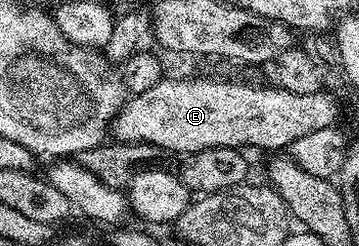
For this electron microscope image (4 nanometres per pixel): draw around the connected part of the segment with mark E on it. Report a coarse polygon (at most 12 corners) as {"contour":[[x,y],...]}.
{"contour":[[208,77],[131,96],[117,141],[284,151],[337,124],[328,91]]}

